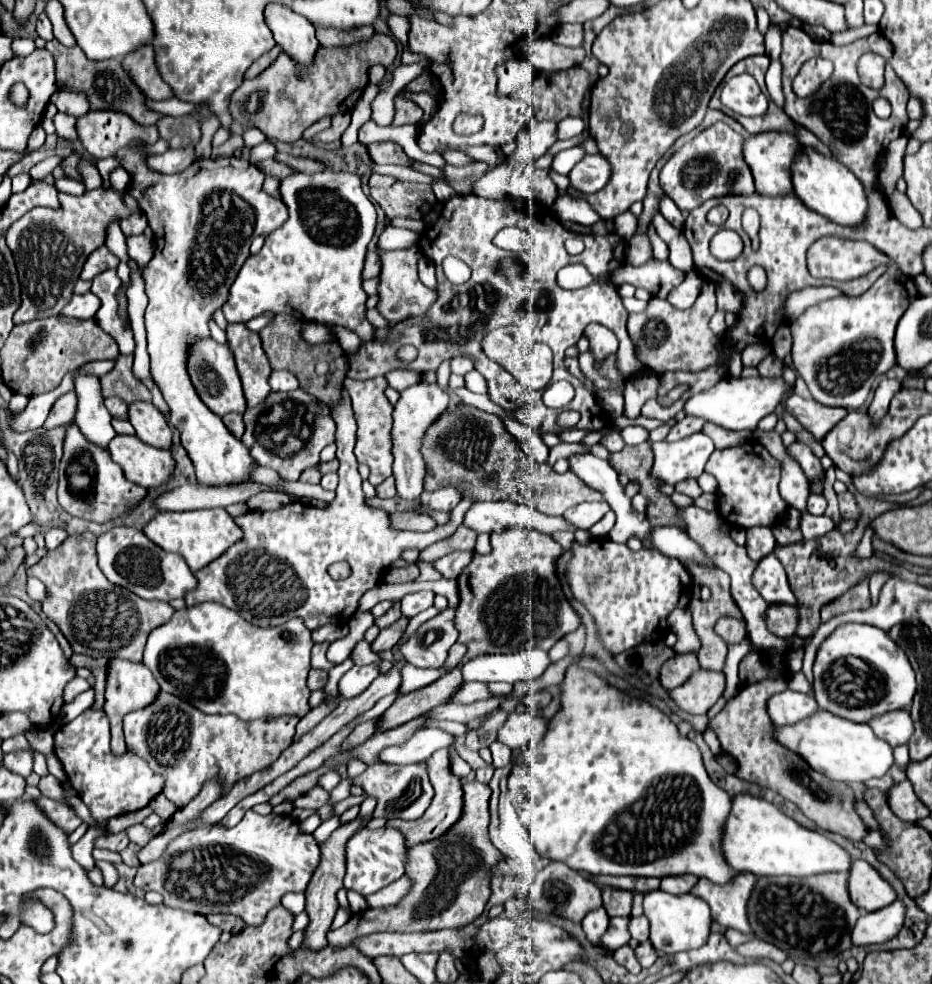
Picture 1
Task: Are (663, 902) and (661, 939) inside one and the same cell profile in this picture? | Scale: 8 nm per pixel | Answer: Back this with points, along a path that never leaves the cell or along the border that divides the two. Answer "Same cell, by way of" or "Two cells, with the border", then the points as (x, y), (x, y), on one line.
Same cell, by way of (669, 922)

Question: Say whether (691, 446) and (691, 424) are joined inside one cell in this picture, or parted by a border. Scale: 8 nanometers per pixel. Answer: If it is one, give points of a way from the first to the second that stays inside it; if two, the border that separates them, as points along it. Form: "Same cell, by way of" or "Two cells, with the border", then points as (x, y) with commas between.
Two cells, with the border (664, 440), (665, 442), (678, 442), (680, 441), (680, 439), (685, 439), (686, 437), (693, 435), (694, 433), (699, 433), (700, 431), (703, 431)

